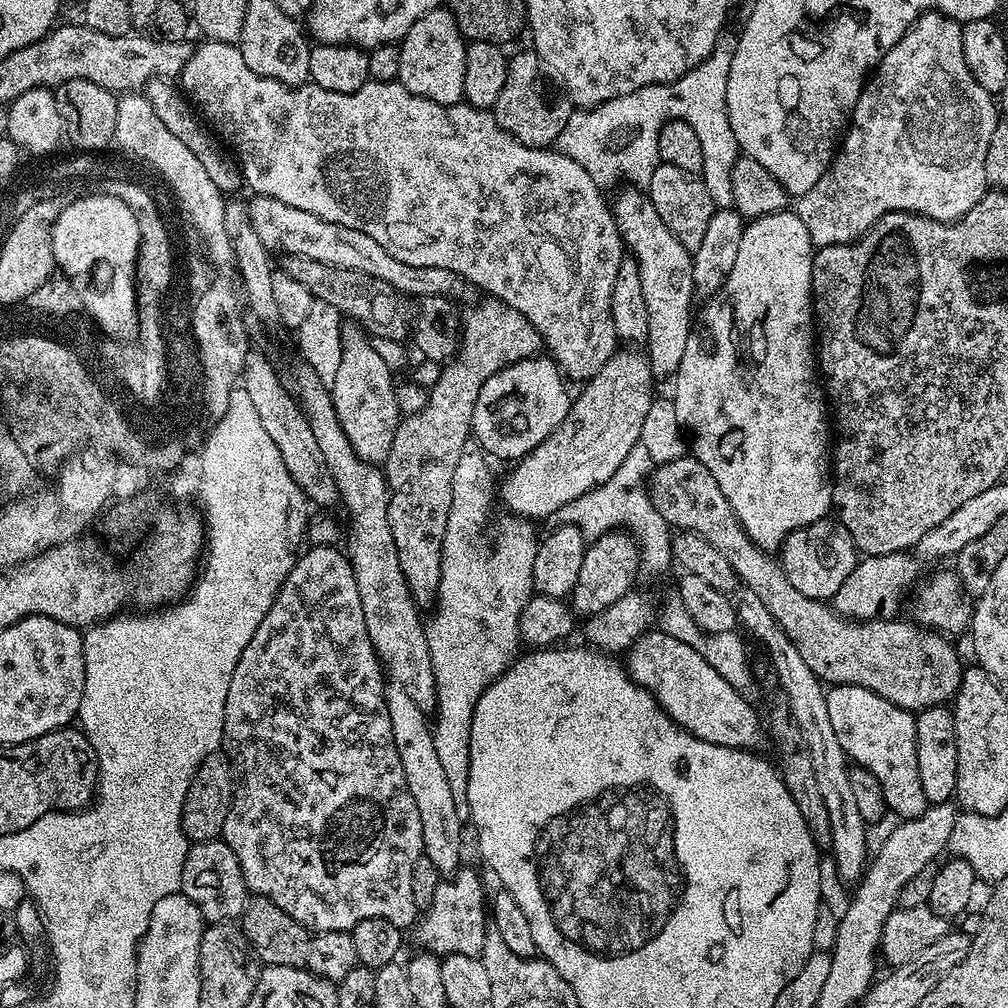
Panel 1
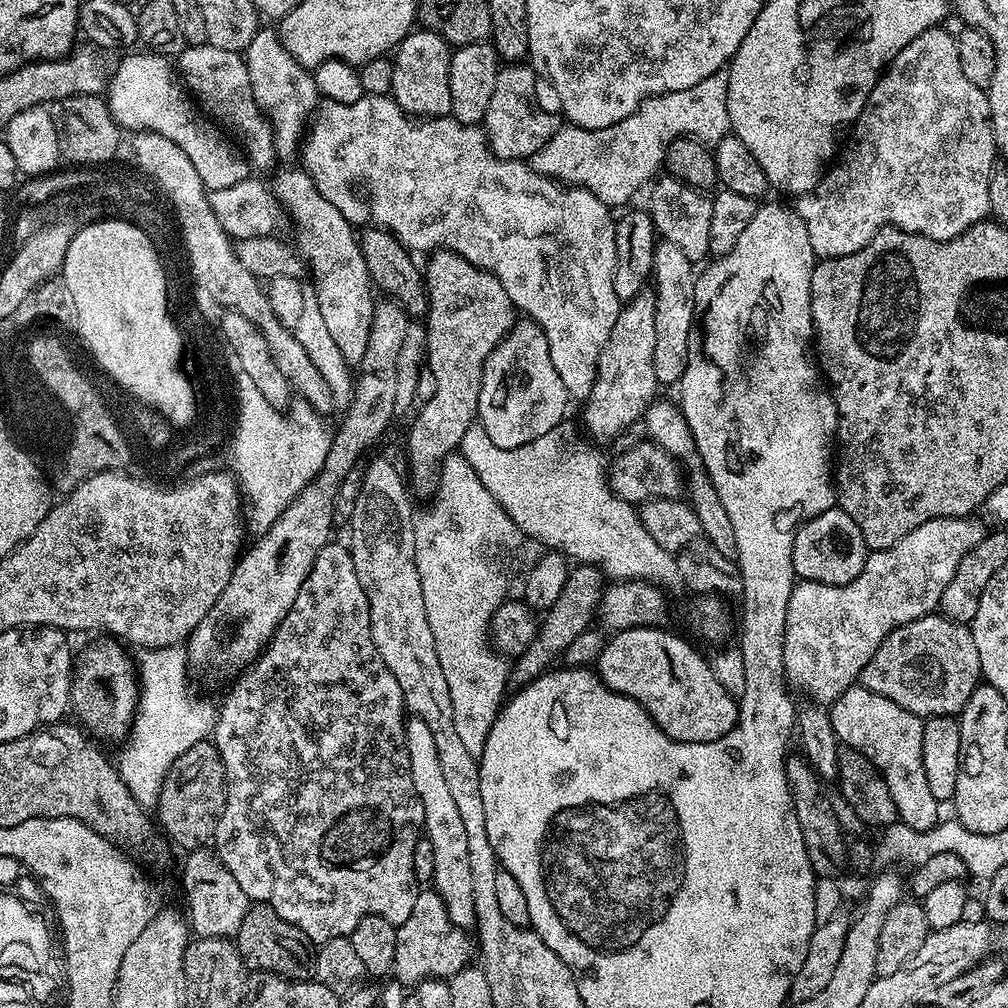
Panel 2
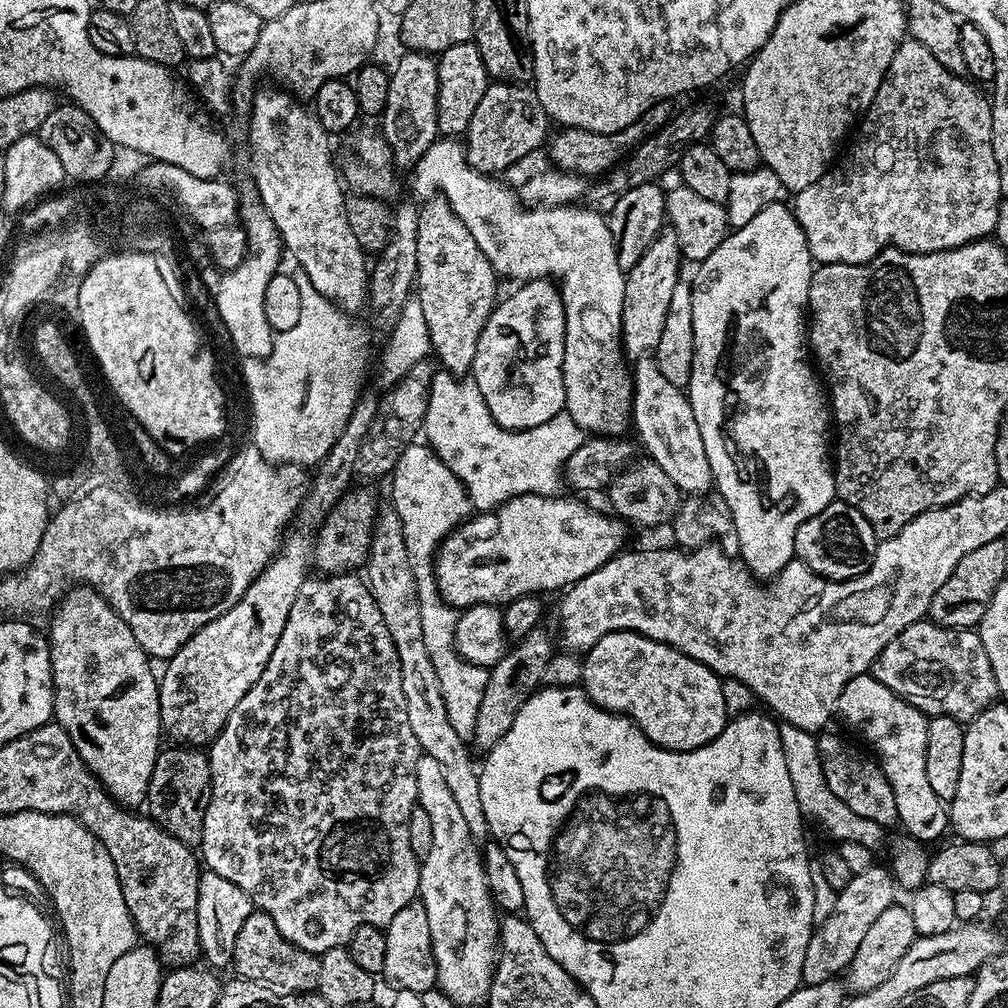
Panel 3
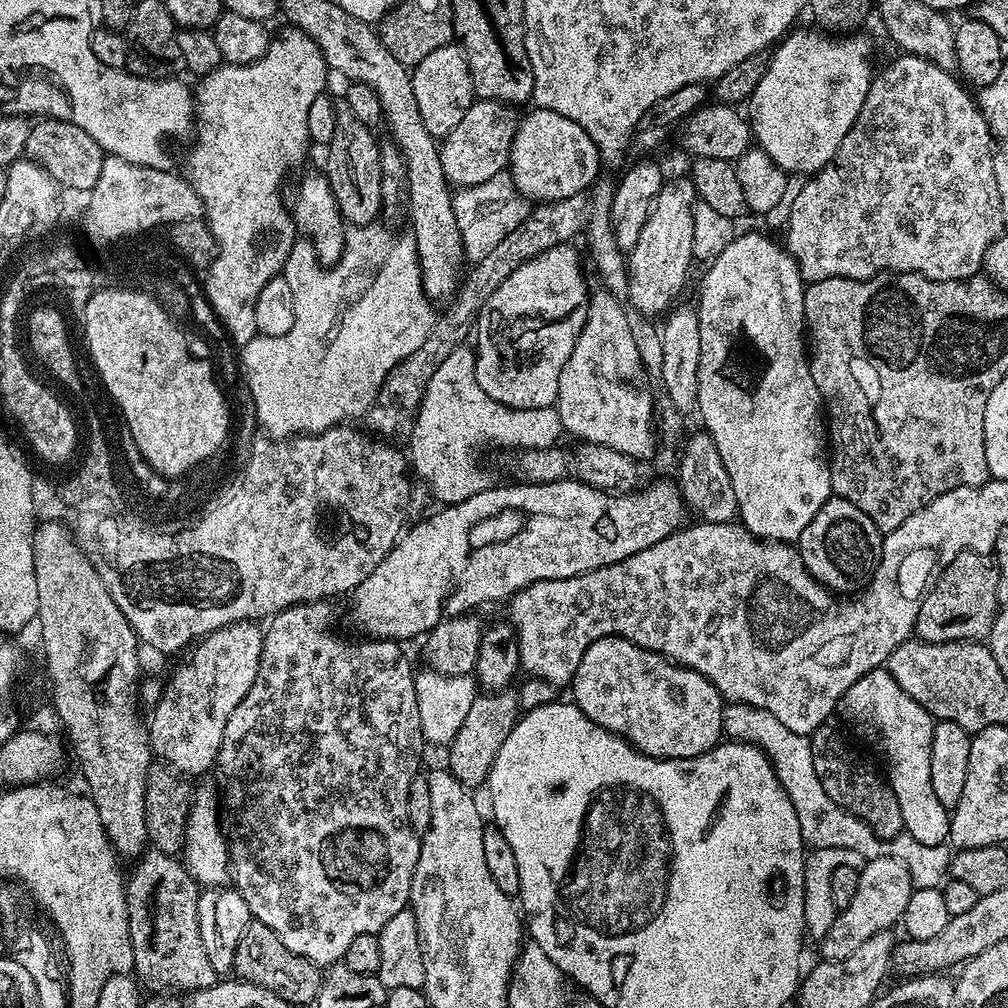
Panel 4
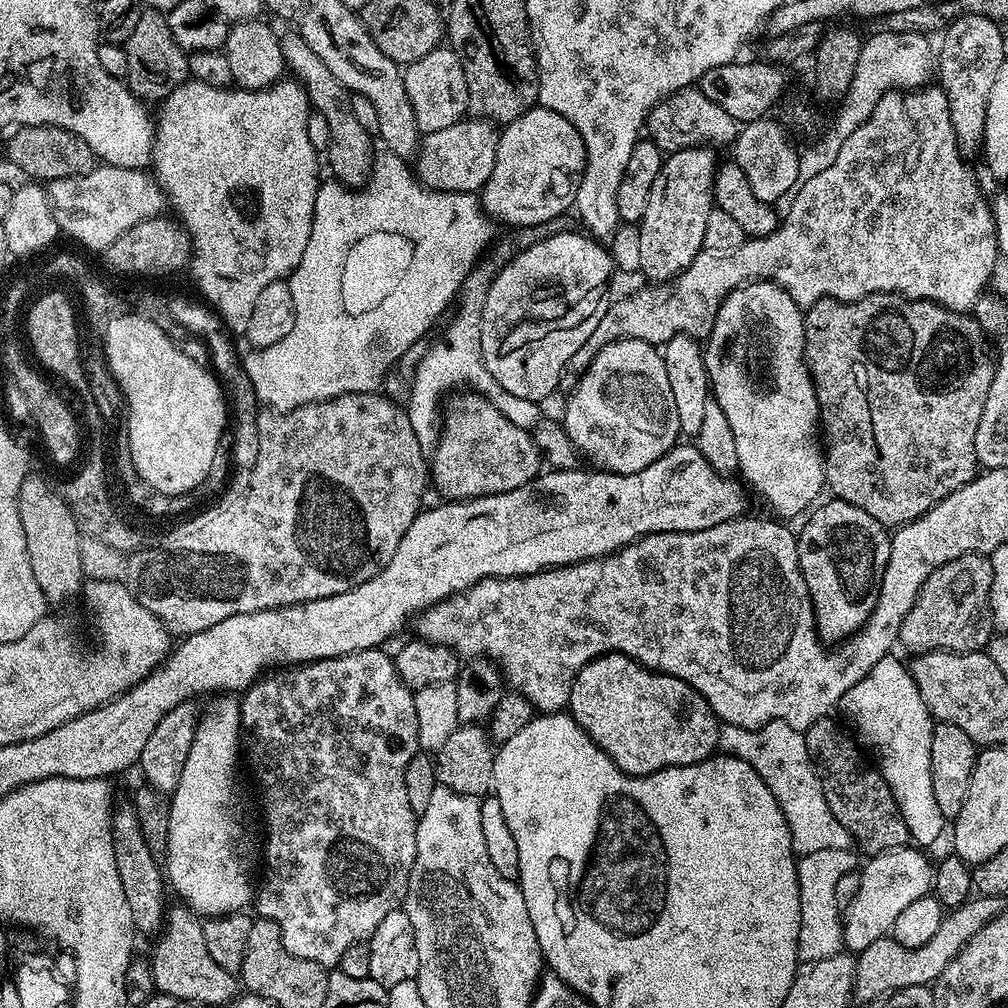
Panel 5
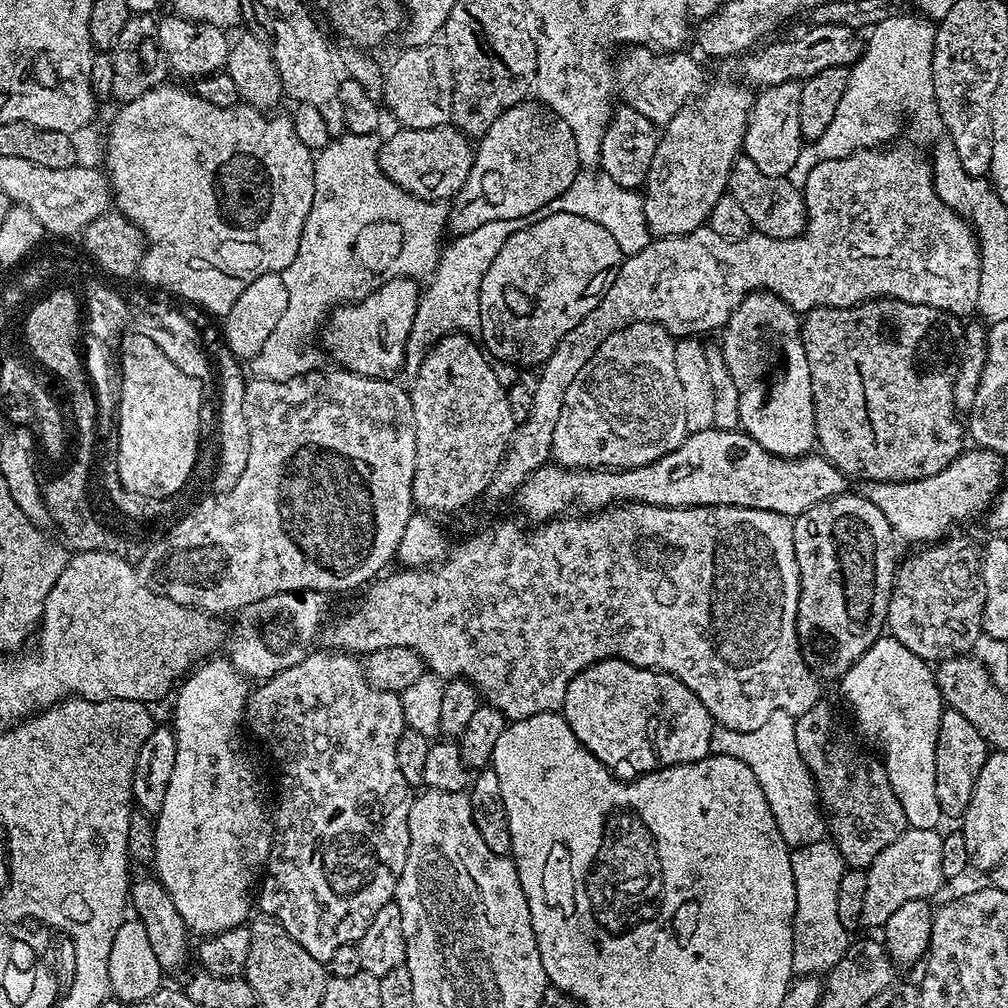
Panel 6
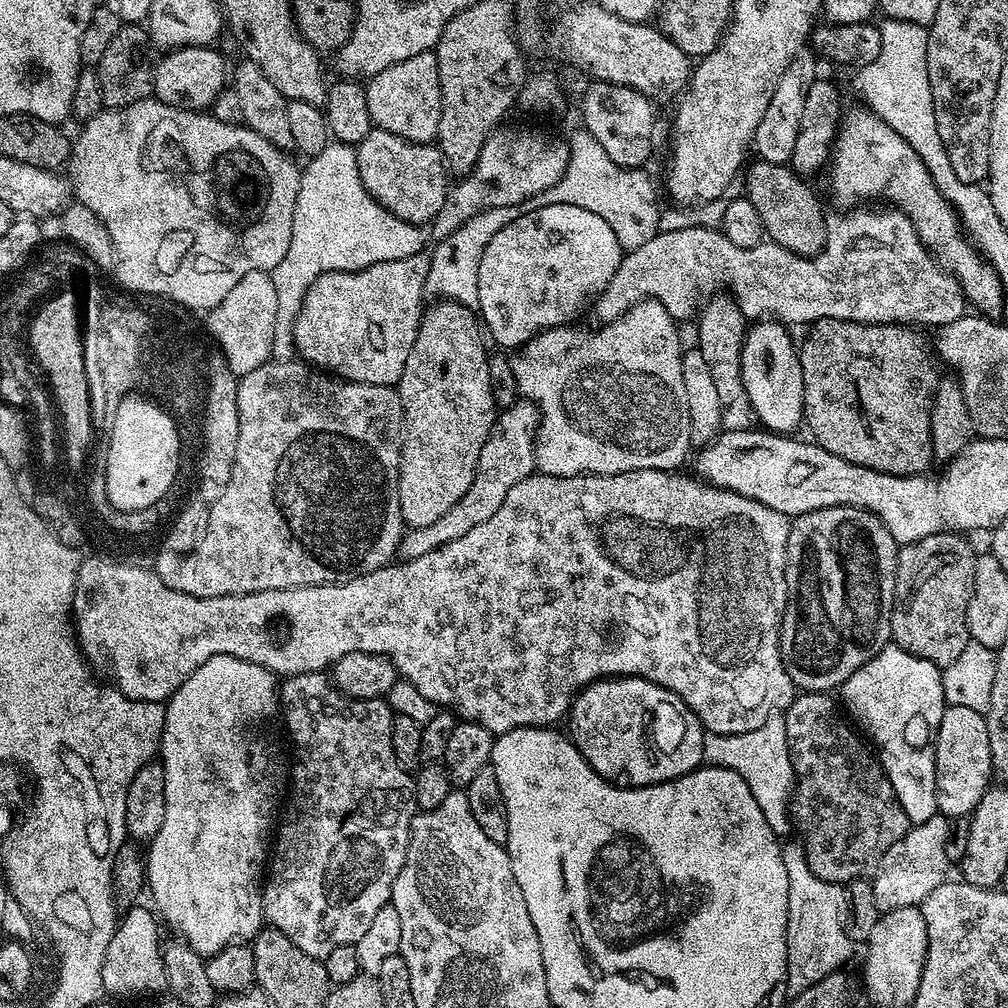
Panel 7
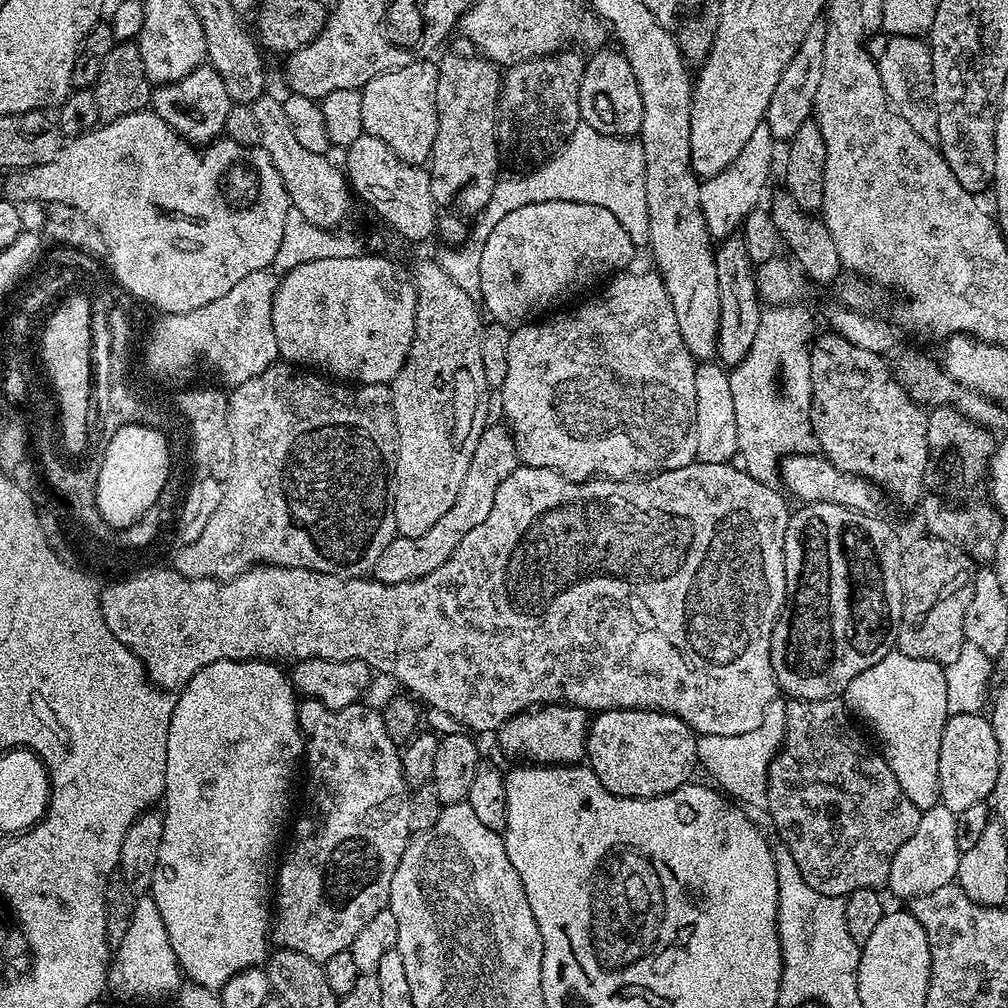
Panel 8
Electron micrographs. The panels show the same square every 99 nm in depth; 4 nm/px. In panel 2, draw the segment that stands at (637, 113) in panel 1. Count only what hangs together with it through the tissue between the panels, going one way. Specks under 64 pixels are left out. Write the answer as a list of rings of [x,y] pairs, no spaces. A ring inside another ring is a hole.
[[[723,67],[710,74],[710,78],[698,82],[698,86],[690,86],[690,90],[651,96],[640,103],[630,118],[622,118],[622,122],[614,122],[614,126],[579,128],[576,124],[565,123],[557,127],[542,150],[530,157],[530,163],[539,176],[590,190],[594,198],[616,210],[661,171],[665,148],[679,136],[690,136],[715,146],[729,132],[728,70]]]

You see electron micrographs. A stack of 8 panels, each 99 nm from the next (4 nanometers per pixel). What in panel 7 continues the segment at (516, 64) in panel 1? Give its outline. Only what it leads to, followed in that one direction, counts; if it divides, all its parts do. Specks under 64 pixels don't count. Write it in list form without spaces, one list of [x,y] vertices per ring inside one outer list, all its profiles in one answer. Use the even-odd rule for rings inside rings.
[[[374,126],[370,130],[370,134],[366,134],[366,138],[362,138],[362,142],[355,145],[355,150],[362,186],[366,186],[369,194],[383,208],[390,210],[390,214],[394,214],[411,224],[424,226],[436,217],[438,210],[442,210],[442,202],[448,196],[450,179],[448,180],[449,173],[446,171],[444,156],[435,143],[411,144],[409,140],[403,140]]]

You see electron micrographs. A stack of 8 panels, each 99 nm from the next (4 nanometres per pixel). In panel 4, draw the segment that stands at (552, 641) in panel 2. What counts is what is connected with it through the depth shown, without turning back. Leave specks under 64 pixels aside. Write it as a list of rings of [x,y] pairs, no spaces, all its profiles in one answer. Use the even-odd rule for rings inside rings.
[[[505,690],[503,692],[484,692],[474,698],[474,706],[466,713],[466,722],[454,734],[452,743],[447,745],[448,761],[446,767],[449,772],[462,782],[469,790],[487,785],[488,775],[494,766],[494,758],[498,758],[498,750],[502,750],[502,742],[510,734],[510,730],[520,719],[522,709],[519,695],[515,691]]]

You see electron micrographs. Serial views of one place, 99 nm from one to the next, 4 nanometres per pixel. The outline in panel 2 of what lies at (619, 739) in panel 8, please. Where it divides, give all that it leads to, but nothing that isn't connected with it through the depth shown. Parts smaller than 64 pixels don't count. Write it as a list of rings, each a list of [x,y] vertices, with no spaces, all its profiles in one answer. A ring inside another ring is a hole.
[[[660,626],[621,628],[609,635],[594,668],[607,688],[634,698],[656,725],[685,746],[714,742],[736,725],[737,697],[722,690],[711,663],[692,644]]]

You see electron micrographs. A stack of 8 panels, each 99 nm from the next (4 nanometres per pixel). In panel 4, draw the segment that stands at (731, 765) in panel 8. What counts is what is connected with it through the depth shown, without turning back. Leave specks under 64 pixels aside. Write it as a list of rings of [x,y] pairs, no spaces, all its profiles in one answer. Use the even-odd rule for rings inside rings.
[[[725,703],[724,713],[722,714],[723,735],[729,741],[739,742],[741,744],[753,744],[760,748],[766,755],[768,761],[774,766],[774,774],[778,774],[778,782],[782,782],[782,790],[788,789],[788,784],[816,784],[818,774],[814,770],[814,754],[810,754],[810,739],[802,734],[794,734],[794,730],[789,730],[774,714],[770,714],[761,708],[755,708],[749,704]]]

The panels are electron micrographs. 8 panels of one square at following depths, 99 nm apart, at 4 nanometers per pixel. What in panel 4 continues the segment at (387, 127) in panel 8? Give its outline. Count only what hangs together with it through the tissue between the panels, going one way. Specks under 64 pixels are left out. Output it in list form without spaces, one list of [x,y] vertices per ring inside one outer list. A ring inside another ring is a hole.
[[[455,43],[442,46],[442,50],[434,50],[434,54],[426,54],[422,62],[418,62],[412,69],[412,85],[414,98],[418,102],[418,111],[422,113],[422,123],[426,130],[437,138],[443,138],[462,122],[466,110],[474,103],[472,90],[472,75],[464,57],[463,48]]]

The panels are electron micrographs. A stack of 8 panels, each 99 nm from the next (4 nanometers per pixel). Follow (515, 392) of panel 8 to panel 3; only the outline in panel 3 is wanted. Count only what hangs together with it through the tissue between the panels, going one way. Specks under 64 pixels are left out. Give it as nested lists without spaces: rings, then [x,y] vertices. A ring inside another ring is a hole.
[[[440,138],[436,143],[430,146],[430,150],[426,150],[426,154],[416,163],[414,169],[416,175],[416,184],[420,188],[425,188],[428,194],[439,193],[444,199],[450,202],[450,206],[454,210],[454,214],[458,214],[458,218],[462,222],[462,226],[466,226],[466,230],[470,230],[470,234],[474,234],[474,242],[478,242],[478,250],[482,250],[482,254],[486,254],[486,258],[490,262],[492,269],[501,277],[509,276],[515,282],[527,282],[530,280],[542,280],[545,278],[557,278],[560,297],[564,303],[564,317],[566,318],[566,334],[564,335],[564,361],[562,362],[562,374],[564,375],[564,389],[566,390],[566,398],[564,406],[570,414],[570,418],[574,418],[574,422],[579,428],[584,429],[585,433],[595,434],[600,438],[620,438],[625,435],[624,431],[629,431],[632,423],[632,373],[629,365],[624,365],[626,361],[625,353],[622,351],[622,337],[620,335],[620,327],[622,326],[622,306],[624,305],[624,295],[626,294],[626,282],[624,281],[625,273],[618,266],[618,250],[614,238],[610,234],[610,226],[607,219],[599,212],[594,212],[587,206],[561,206],[559,208],[530,208],[520,203],[520,199],[516,193],[508,187],[507,184],[499,179],[493,178],[489,173],[479,172],[469,166],[464,158],[464,146],[459,139],[456,138]]]

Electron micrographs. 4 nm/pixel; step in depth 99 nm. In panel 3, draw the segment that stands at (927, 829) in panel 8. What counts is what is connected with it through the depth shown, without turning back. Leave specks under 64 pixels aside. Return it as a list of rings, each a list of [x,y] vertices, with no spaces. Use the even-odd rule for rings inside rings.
[[[873,866],[853,874],[846,887],[835,893],[832,913],[812,929],[810,946],[804,948],[802,958],[803,983],[820,984],[823,980],[831,980],[843,973],[854,954],[858,954],[858,946],[862,938],[866,938],[866,930],[870,930],[878,914],[882,914],[882,910],[886,910],[897,899],[896,892],[898,885],[887,867]]]

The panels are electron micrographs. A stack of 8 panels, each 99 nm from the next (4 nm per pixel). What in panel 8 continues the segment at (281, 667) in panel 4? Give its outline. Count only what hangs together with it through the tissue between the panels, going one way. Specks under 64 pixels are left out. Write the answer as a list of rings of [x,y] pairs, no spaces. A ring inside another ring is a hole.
[[[307,698],[299,701],[296,717],[300,723],[300,738],[302,741],[302,760],[308,763],[308,785],[304,788],[304,809],[292,828],[292,841],[280,860],[280,873],[274,876],[274,911],[270,916],[271,939],[281,948],[298,950],[298,954],[306,954],[311,960],[324,961],[334,958],[334,954],[347,952],[351,949],[358,930],[374,918],[374,914],[385,911],[390,882],[394,878],[394,870],[398,870],[398,862],[406,850],[410,839],[410,802],[412,801],[410,789],[404,781],[402,766],[400,765],[400,748],[392,741],[390,734],[386,734],[386,722],[377,709],[364,702],[357,702],[346,706],[342,710],[330,710],[322,706],[322,702]]]

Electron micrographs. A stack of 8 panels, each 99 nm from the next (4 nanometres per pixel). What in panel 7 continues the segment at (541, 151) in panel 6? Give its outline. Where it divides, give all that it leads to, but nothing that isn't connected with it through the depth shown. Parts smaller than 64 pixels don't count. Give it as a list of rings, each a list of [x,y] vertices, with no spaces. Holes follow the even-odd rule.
[[[501,127],[488,137],[482,146],[482,154],[471,172],[463,177],[461,184],[453,183],[448,196],[442,202],[442,210],[430,221],[433,241],[444,240],[458,226],[462,226],[474,214],[500,205],[520,204],[539,192],[545,192],[564,176],[568,165],[568,145],[556,136],[535,132],[532,128]]]

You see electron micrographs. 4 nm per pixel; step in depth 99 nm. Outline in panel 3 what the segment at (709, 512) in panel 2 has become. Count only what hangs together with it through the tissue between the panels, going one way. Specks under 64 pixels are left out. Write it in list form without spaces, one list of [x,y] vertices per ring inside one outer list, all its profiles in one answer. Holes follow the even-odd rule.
[[[651,355],[639,357],[635,364],[631,369],[631,427],[634,432],[636,428],[636,436],[640,439],[641,446],[648,451],[645,452],[647,459],[657,463],[674,485],[680,488],[681,493],[692,498],[703,497],[703,492],[713,491],[712,471],[687,391],[681,390],[674,386],[674,382],[666,379],[662,370],[658,370],[658,362]]]

